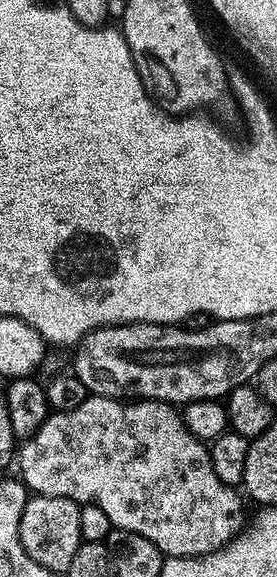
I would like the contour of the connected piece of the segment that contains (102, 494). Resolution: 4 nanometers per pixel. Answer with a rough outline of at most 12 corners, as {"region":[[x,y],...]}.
{"region":[[92,394],[18,452],[165,557],[219,551],[240,492],[172,404]]}

